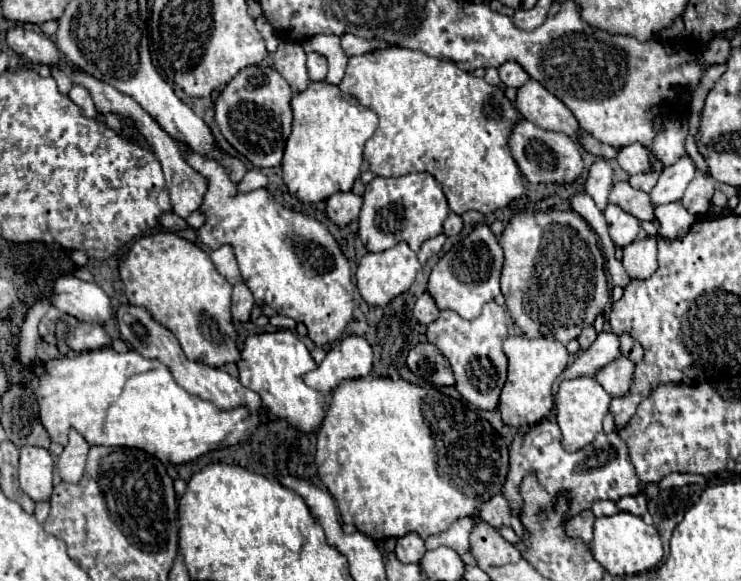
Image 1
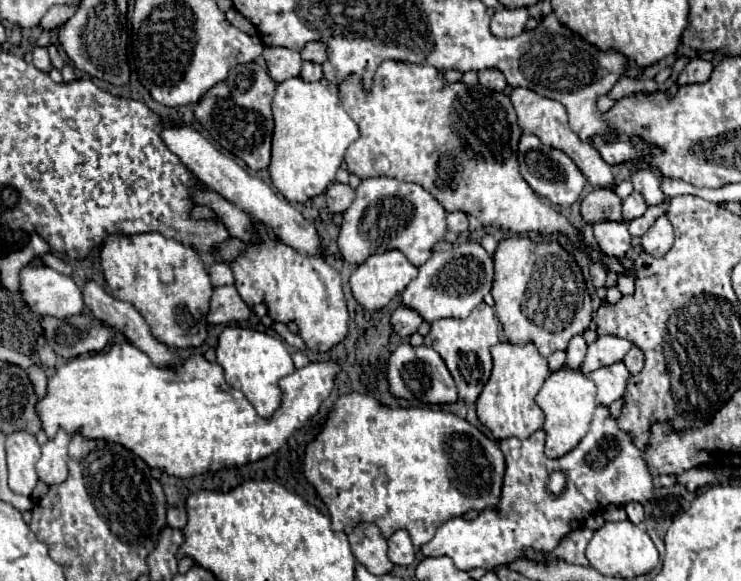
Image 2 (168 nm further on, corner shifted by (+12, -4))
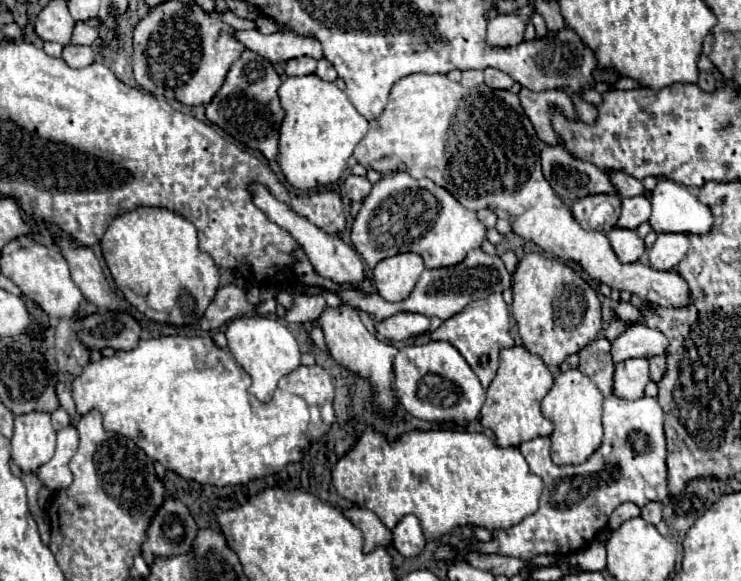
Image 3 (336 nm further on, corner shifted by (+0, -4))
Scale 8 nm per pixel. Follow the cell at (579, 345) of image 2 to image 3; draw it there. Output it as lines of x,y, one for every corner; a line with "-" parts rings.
604,337
594,339
578,355
580,355
580,371
600,387
604,397
612,395
614,363
610,357
610,341

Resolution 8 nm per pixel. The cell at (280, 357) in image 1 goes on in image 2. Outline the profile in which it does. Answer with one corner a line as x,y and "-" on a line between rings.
228,325
218,337
216,355
218,355
218,363
224,367
228,383
238,391
242,391
260,415
264,417
272,415
272,405
280,405
282,399
278,381
294,371
290,353
284,347
284,343
278,337
272,337
262,331

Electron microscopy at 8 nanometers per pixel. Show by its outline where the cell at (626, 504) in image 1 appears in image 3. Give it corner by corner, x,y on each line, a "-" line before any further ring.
648,503
642,507
642,519
652,523
652,525
658,525
662,521
662,503

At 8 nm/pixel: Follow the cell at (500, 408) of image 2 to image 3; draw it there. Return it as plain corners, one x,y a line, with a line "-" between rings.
508,347
500,351
500,367
486,391
486,401
480,419
484,427
494,431
496,443
500,447
518,447
524,441
552,433
552,421
546,419
540,411
540,403
550,391
552,383
554,375
540,359
540,355
530,353
526,347

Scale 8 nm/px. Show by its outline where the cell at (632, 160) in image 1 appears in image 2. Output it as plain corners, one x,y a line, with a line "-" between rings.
648,167
636,169
636,173
632,175
632,183
634,183
634,189
644,197
646,205
658,205
666,201
666,195
660,189
660,177
656,171

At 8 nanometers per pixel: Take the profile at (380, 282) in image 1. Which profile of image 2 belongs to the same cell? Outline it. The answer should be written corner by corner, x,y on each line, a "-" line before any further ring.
386,251
386,253
372,255
362,265
358,265
358,269
350,277
350,287
352,287
352,293
354,293
356,301
364,309
374,311
374,309
386,307
416,277
416,273
418,273
418,269
406,259
404,253
400,253
400,251

